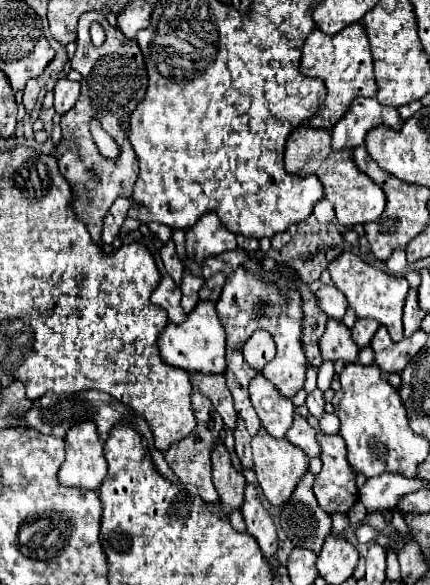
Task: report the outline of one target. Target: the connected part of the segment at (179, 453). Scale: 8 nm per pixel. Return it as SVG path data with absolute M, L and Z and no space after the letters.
M195 392L191 396L191 404L193 404L193 412L195 412L195 418L197 418L197 426L195 430L181 442L173 444L167 454L165 454L165 460L169 462L173 474L185 484L185 486L191 486L193 490L199 492L199 496L205 500L205 502L217 502L219 500L219 494L211 482L211 448L213 444L219 440L219 432L223 428L223 420L219 420L219 414L215 412L211 400L207 400L207 396Z

